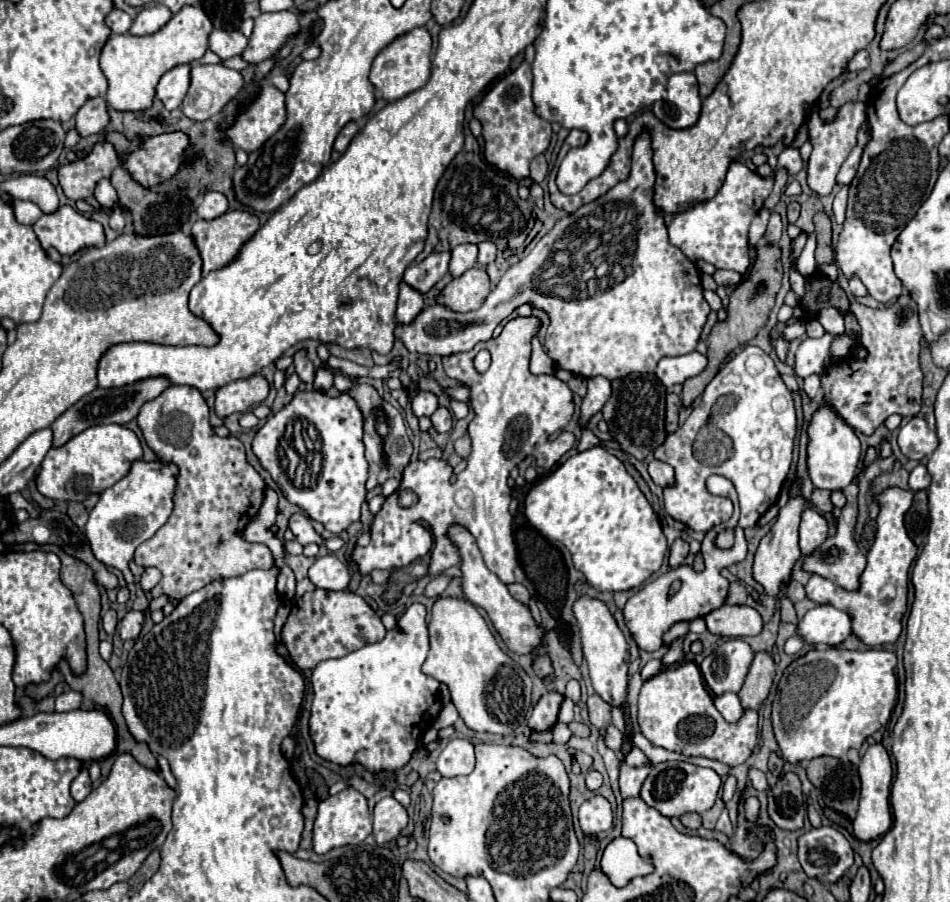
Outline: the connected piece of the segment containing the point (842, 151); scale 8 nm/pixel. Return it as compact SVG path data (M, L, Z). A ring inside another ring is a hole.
M859 101L843 105L833 123L823 123L817 113L813 113L809 117L807 127L809 127L811 143L813 143L813 153L811 153L809 163L807 163L807 175L809 175L807 181L809 181L809 187L817 195L829 195L831 193L839 167L843 165L849 151L853 149L853 143L857 143L857 131L859 131L863 121L865 121L865 103L859 103Z

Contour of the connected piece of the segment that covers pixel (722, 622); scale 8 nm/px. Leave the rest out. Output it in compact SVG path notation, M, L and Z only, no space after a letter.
M721 605L719 609L711 611L707 617L707 627L715 635L725 637L745 637L745 635L759 635L763 629L763 619L757 609L747 605Z

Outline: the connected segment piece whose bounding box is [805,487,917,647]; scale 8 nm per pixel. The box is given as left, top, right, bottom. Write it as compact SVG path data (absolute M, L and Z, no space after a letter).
M887 487L875 497L879 505L877 531L871 549L867 551L867 565L859 575L859 589L845 591L833 581L811 575L805 591L811 601L817 605L833 605L843 609L851 617L851 633L865 645L887 645L895 643L903 629L903 615L907 611L907 585L909 585L909 567L917 555L915 543L909 539L905 529L905 513L913 503L913 491L901 487Z

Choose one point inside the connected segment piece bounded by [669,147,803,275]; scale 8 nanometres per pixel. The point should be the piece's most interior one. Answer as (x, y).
(716, 230)

